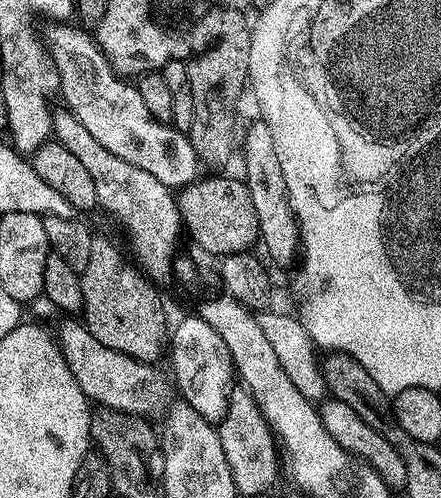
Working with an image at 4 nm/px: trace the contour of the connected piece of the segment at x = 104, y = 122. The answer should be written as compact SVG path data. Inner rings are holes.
M63 21L52 23L55 24L45 34L45 46L59 74L58 94L63 95L66 108L85 129L89 129L111 153L157 177L161 185L182 189L196 182L201 166L188 136L170 123L157 121L153 113L145 109L138 86L116 75L103 56L103 50L82 26L66 27Z

